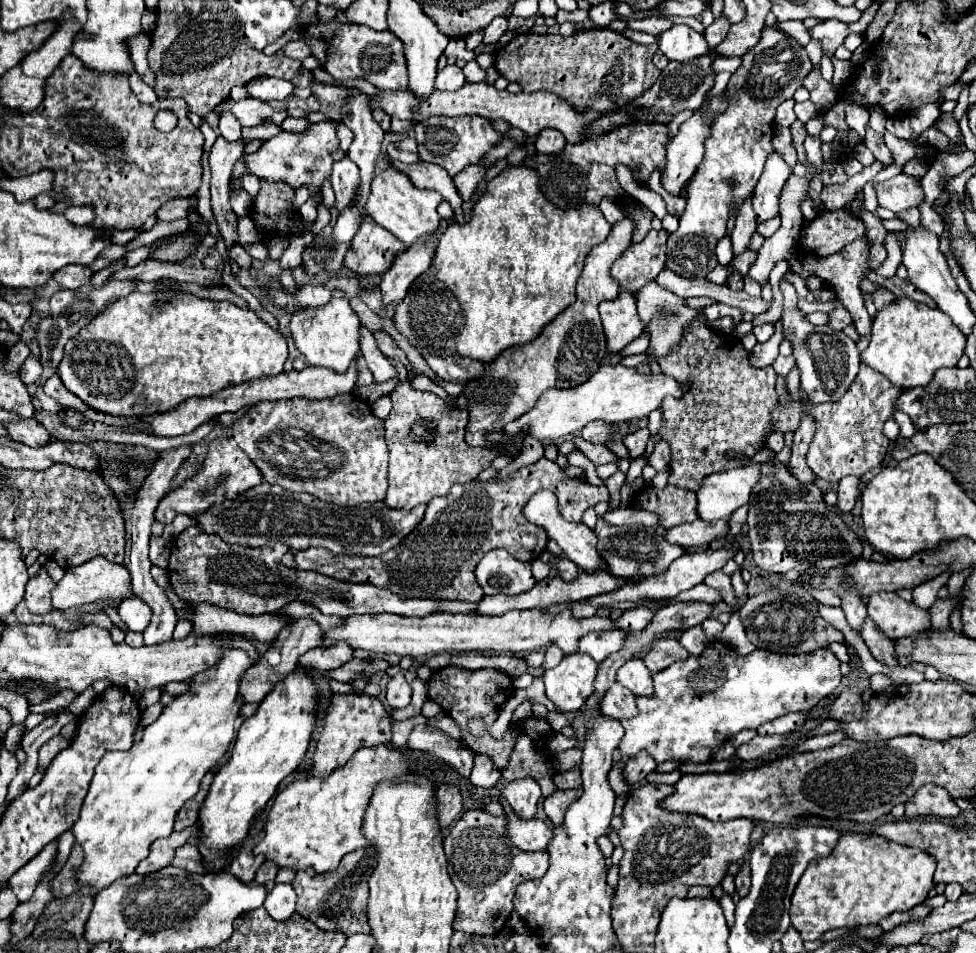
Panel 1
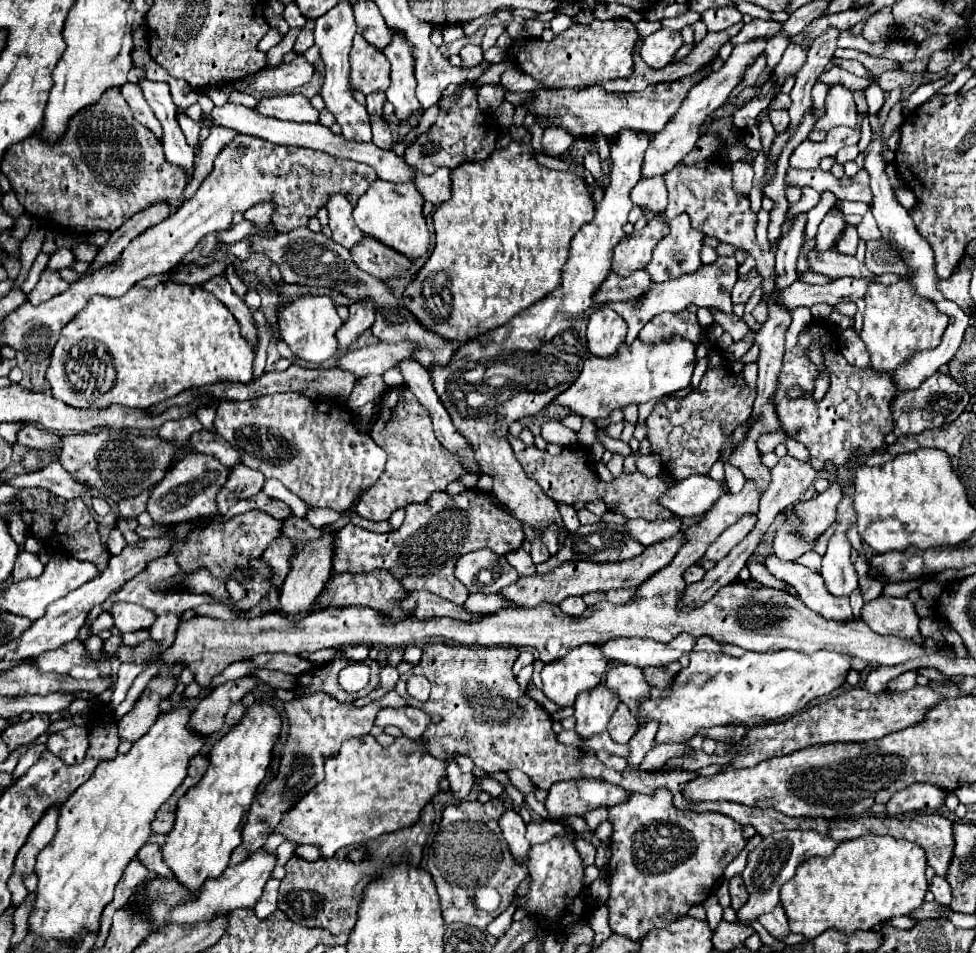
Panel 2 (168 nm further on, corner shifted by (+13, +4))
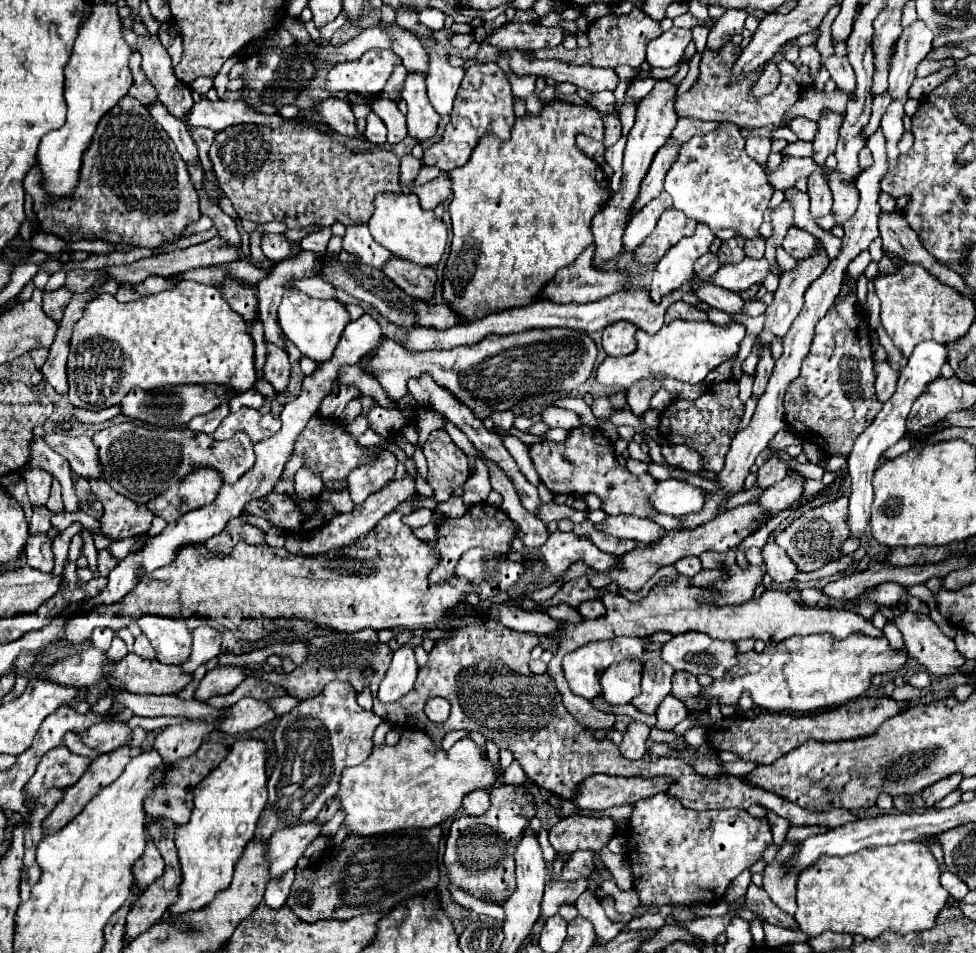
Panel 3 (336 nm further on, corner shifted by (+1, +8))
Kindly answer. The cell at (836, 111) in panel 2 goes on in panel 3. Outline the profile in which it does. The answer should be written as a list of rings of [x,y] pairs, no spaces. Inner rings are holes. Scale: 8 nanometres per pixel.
[[[830,56],[830,58],[822,58],[822,66],[830,72],[832,80],[836,82],[836,86],[846,92],[848,96],[852,94],[852,88],[856,86],[856,76],[852,72],[852,66],[848,64],[848,58],[840,58],[840,56]]]

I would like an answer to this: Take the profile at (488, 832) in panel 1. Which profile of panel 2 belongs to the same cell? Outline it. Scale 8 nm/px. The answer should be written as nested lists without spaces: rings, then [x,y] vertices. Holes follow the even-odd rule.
[[[490,798],[486,804],[480,804],[478,800],[460,802],[444,810],[436,838],[428,848],[428,872],[436,882],[446,924],[462,922],[486,930],[486,926],[512,904],[518,884],[528,876],[528,864],[518,864],[514,860],[498,828],[500,812],[504,812],[504,802],[500,798]],[[482,886],[492,886],[502,896],[500,906],[494,912],[476,908],[476,888]]]

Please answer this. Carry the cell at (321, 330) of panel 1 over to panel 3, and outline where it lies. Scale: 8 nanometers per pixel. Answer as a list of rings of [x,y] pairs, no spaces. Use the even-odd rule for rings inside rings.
[[[288,290],[278,306],[278,320],[284,336],[308,358],[316,362],[326,362],[342,336],[342,330],[350,322],[346,306],[338,300],[318,300],[300,290]]]

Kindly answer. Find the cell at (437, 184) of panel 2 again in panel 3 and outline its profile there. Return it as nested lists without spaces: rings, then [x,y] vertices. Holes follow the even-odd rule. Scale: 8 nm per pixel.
[[[440,174],[436,180],[426,182],[424,186],[414,188],[414,192],[418,194],[420,206],[422,206],[424,210],[434,210],[438,204],[442,204],[442,202],[450,196],[452,184],[450,184],[448,174]]]

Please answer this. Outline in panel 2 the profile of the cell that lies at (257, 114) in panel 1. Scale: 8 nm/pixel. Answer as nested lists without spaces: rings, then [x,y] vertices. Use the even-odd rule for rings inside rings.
[[[284,94],[284,96],[264,96],[256,108],[262,116],[274,116],[280,120],[296,122],[318,122],[318,110],[310,106],[310,100],[302,94]]]

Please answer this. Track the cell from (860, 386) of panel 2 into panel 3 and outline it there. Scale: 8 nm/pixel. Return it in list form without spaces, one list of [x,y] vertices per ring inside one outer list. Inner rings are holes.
[[[846,276],[844,284],[850,286],[850,294],[838,298],[828,310],[828,316],[816,324],[810,352],[802,360],[798,378],[792,380],[784,396],[787,424],[804,442],[816,444],[828,456],[848,456],[854,440],[882,408],[874,390],[876,372],[872,366],[872,342],[868,324],[858,306],[856,280]]]

